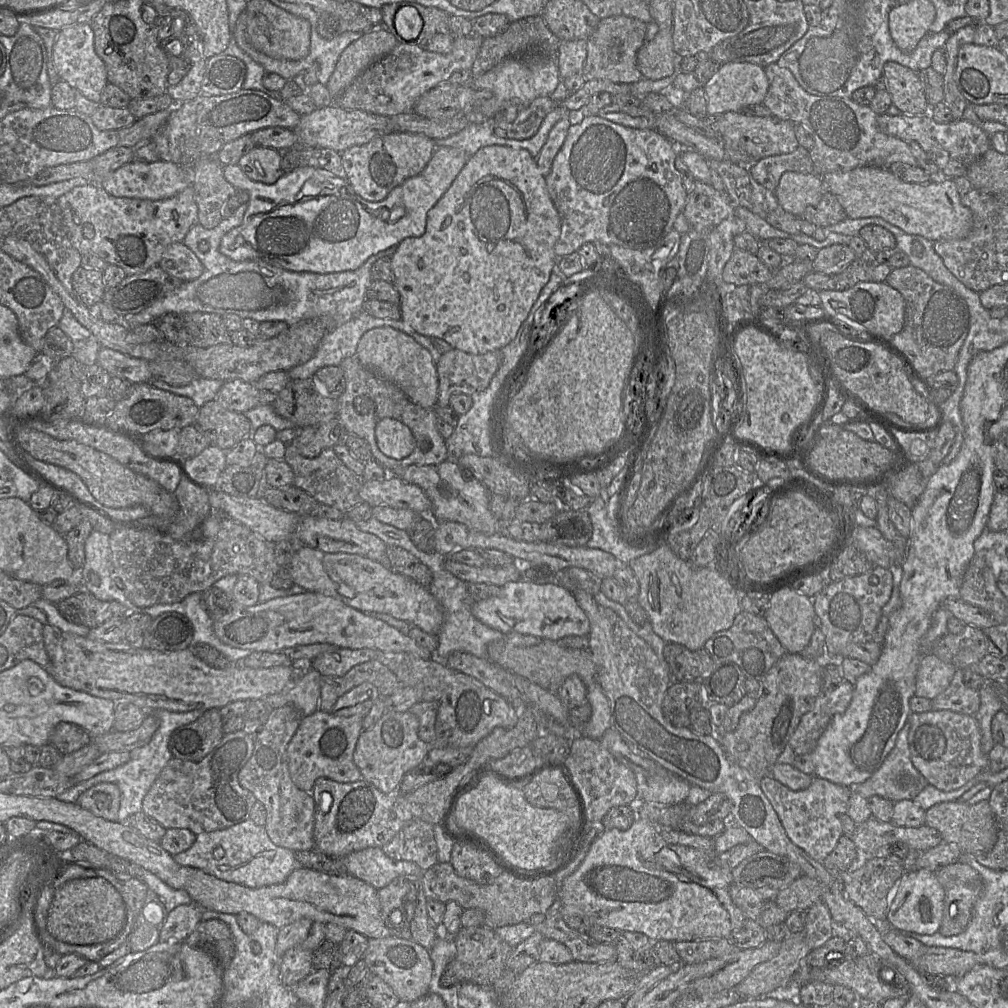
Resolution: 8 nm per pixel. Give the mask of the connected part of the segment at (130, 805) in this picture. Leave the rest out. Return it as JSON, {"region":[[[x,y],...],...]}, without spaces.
{"region":[[[164,709],[147,710],[147,715],[152,713],[159,719],[159,727],[146,745],[131,750],[130,760],[127,763],[101,772],[84,782],[75,784],[73,787],[57,795],[56,799],[67,803],[77,803],[79,796],[89,788],[102,782],[114,783],[121,791],[121,801],[116,822],[126,825],[126,819],[129,816],[142,811],[142,802],[145,795],[165,765],[173,758],[169,748],[169,741],[173,731],[182,725],[195,721],[204,711],[198,709],[187,712],[172,712]]]}

